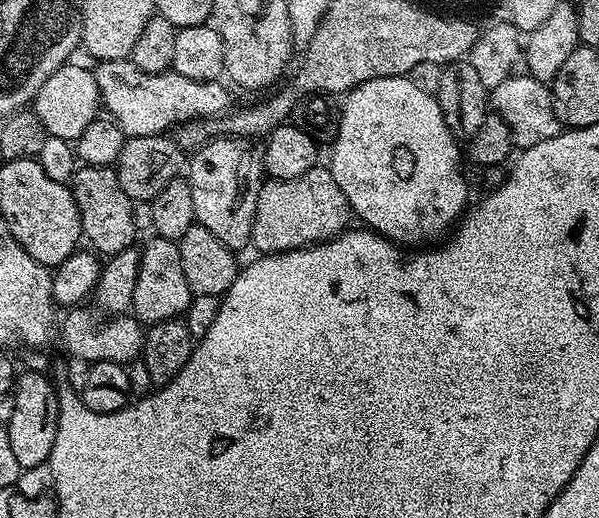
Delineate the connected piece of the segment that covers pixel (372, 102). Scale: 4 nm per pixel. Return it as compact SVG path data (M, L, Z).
M407 76L373 78L346 93L339 109L337 134L329 151L331 173L337 178L337 186L341 186L341 194L345 194L352 213L358 219L360 216L364 220L360 221L370 231L378 232L400 246L427 246L442 241L469 207L460 141L449 130L439 101Z

